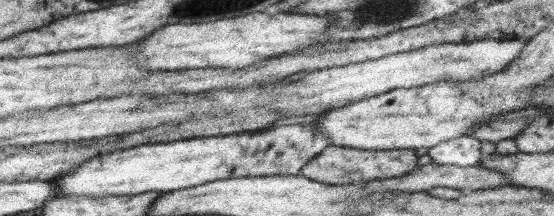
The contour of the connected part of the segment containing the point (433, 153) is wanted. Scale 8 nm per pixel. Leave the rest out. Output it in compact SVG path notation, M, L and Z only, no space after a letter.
M461 136L432 146L427 155L435 164L469 167L480 163L480 146L476 138Z

